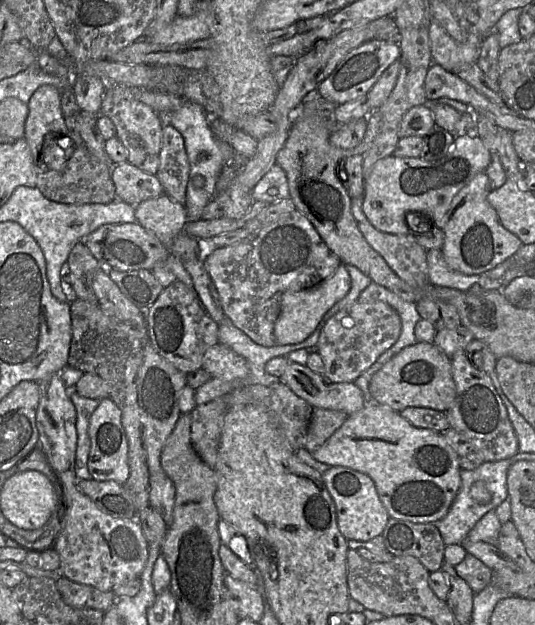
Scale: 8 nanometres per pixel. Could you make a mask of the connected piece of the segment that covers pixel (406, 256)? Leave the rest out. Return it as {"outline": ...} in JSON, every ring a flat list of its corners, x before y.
{"outline":[[364,196,351,199,351,211,367,243,412,288,422,288,429,284,427,251,410,235,388,234,374,228,363,213,363,200]]}

